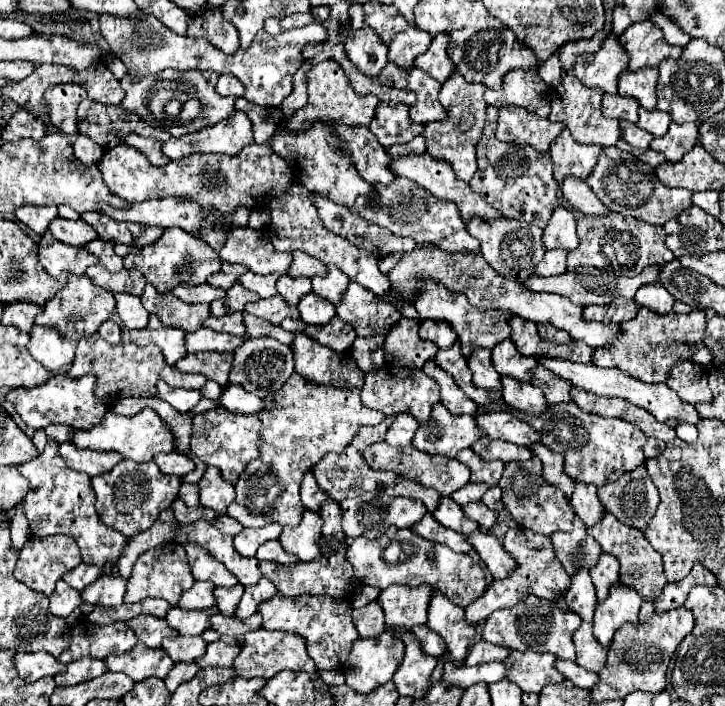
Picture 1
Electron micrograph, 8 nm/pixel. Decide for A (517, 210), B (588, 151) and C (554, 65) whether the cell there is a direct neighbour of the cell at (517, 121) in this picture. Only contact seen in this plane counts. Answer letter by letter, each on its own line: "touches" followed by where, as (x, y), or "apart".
A: touches (528, 146)
B: touches (555, 138)
C: apart

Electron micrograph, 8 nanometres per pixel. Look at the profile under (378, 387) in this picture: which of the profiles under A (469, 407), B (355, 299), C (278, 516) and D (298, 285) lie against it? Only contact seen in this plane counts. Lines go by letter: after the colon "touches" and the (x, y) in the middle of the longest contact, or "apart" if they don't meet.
A: touches (434, 382)
B: apart
C: touches (369, 406)
D: apart

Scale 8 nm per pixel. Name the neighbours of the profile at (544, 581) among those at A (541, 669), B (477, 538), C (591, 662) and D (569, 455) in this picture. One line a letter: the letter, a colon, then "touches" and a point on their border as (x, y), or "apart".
A: apart
B: touches (512, 558)
C: apart
D: apart

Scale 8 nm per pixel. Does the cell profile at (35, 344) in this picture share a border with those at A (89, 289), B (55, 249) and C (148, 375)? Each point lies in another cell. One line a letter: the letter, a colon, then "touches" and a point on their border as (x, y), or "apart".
A: touches (56, 330)
B: apart
C: touches (73, 357)

